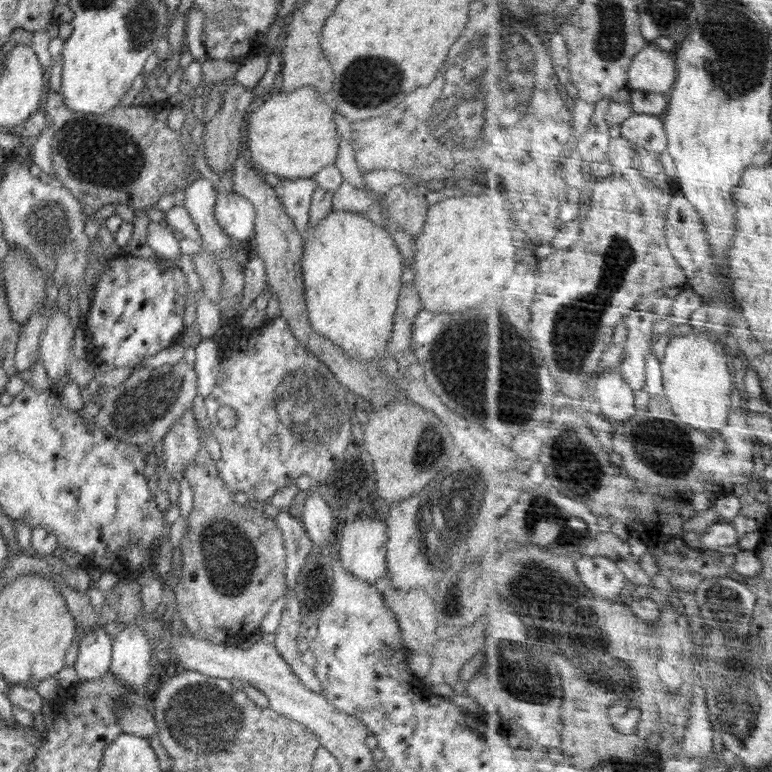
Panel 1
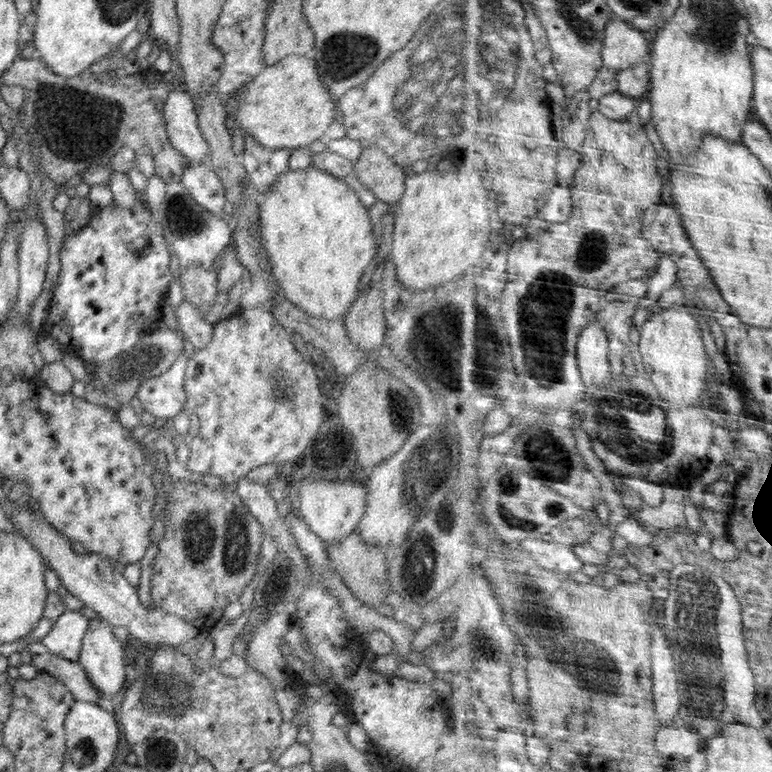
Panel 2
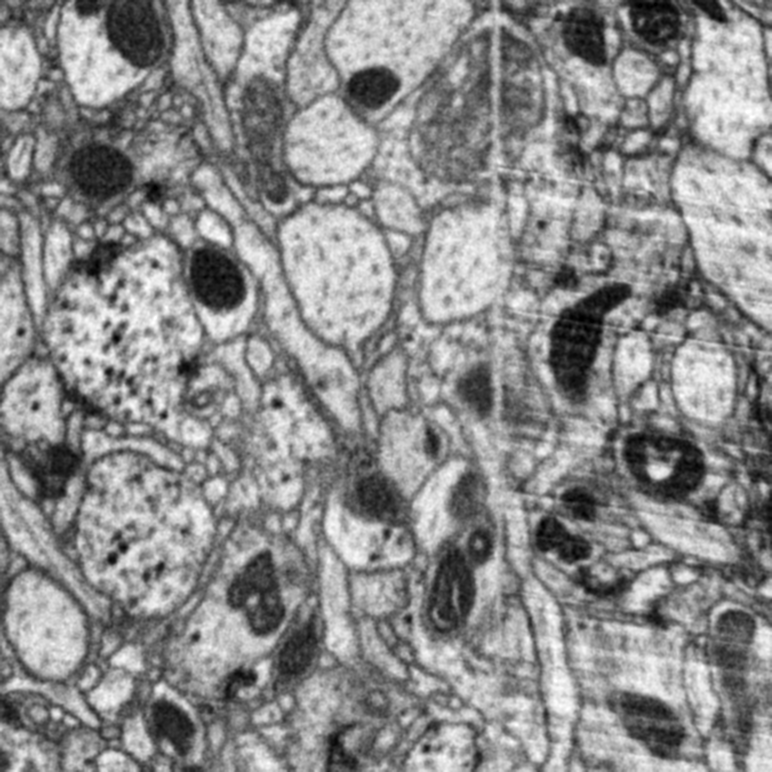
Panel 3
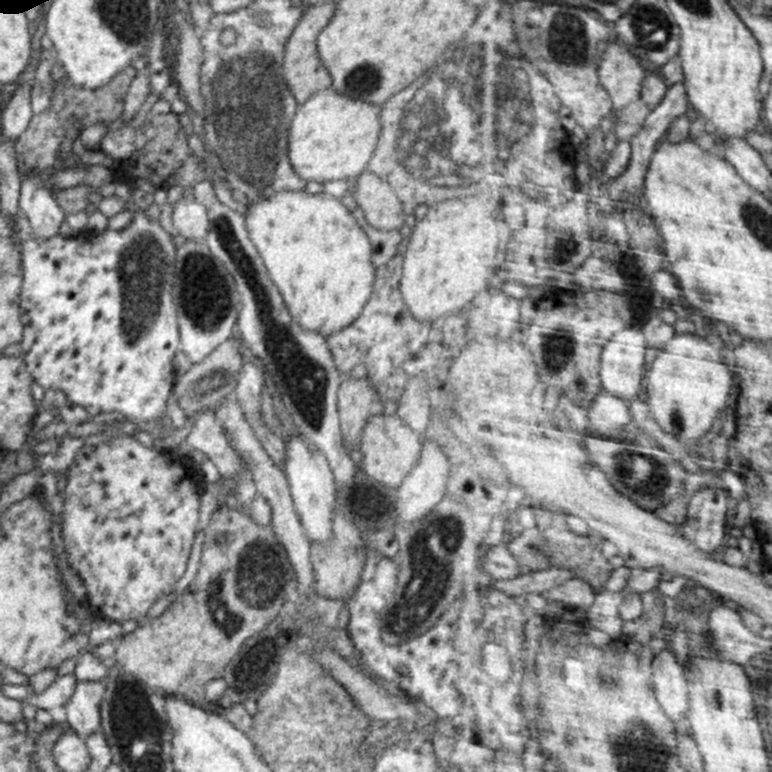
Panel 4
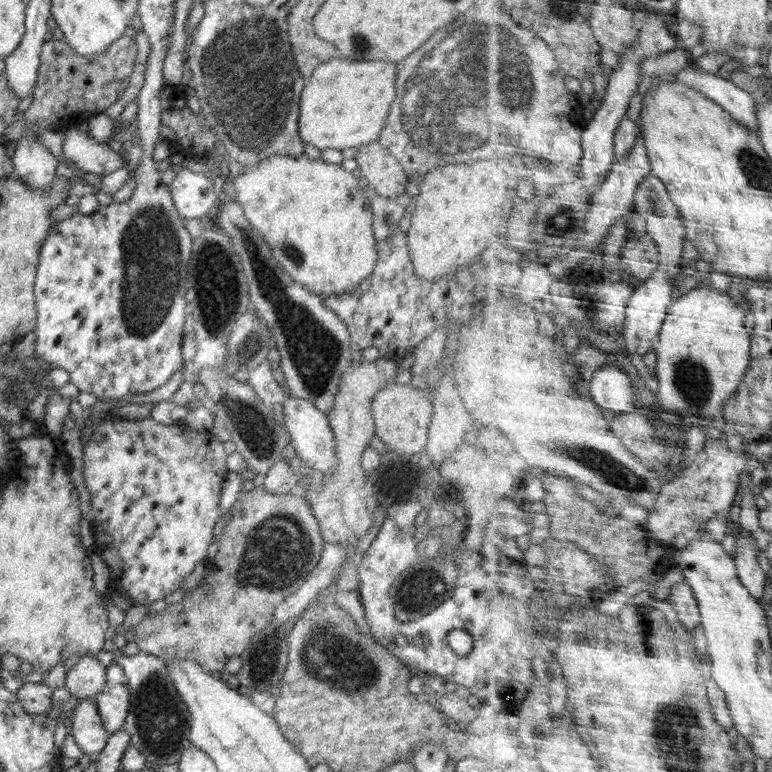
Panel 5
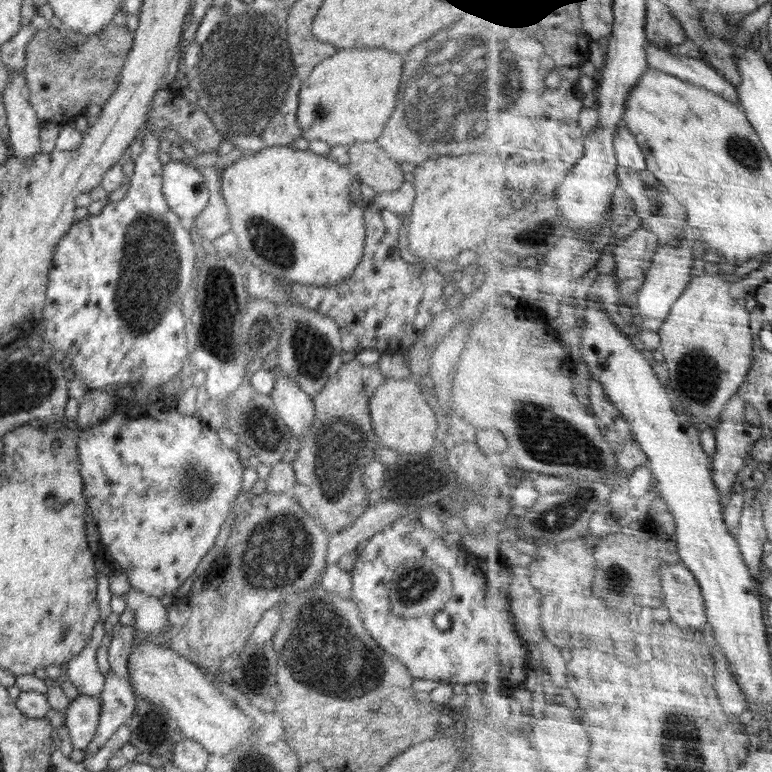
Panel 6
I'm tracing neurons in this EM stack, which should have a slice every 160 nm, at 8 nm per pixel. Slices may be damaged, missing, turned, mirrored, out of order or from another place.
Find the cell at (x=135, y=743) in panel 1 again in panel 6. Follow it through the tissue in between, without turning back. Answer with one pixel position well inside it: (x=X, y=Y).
(x=83, y=715)

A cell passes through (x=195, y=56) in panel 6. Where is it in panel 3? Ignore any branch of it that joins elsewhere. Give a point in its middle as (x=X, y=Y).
(x=255, y=93)

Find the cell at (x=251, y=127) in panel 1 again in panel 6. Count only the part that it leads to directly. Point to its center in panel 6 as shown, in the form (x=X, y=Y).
(x=349, y=99)

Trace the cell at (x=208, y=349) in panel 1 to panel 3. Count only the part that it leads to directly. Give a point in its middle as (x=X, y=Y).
(x=122, y=331)

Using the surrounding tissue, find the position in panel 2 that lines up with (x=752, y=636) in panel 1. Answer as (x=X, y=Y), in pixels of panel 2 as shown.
(x=722, y=621)

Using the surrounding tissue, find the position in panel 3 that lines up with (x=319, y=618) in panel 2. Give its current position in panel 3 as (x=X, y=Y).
(x=356, y=662)

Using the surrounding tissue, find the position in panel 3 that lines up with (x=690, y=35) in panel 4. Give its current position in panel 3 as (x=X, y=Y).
(x=695, y=18)

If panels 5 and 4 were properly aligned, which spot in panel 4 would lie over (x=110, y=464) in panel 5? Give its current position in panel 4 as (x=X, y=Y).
(x=93, y=481)

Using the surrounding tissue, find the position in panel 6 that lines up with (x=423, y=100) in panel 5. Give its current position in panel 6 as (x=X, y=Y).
(x=423, y=100)

